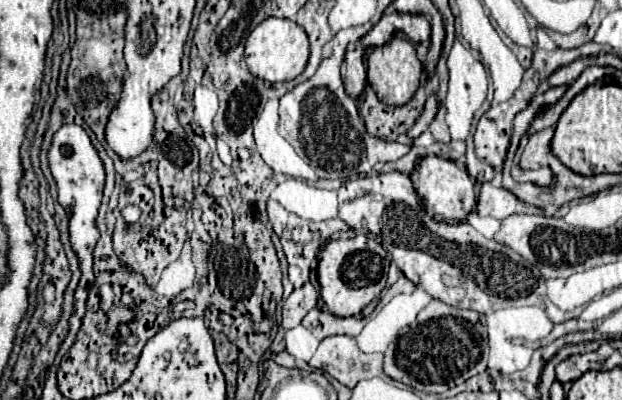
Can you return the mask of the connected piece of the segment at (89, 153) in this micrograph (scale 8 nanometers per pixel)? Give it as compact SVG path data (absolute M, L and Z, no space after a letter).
M65 124L61 126L53 140L51 140L51 146L49 146L49 168L51 168L51 174L57 182L57 192L59 192L59 204L67 210L67 216L69 216L69 240L71 240L71 248L73 252L77 254L79 258L79 268L81 268L81 280L79 280L79 286L75 290L75 312L73 316L69 318L69 334L67 338L63 340L54 362L47 372L45 378L46 384L57 383L57 371L59 369L60 362L65 353L70 349L73 340L75 340L75 334L81 326L81 318L85 314L85 300L87 300L87 290L89 290L89 284L93 282L93 270L91 270L91 264L93 264L93 246L99 238L99 230L95 226L95 218L97 218L97 210L99 210L99 204L101 204L101 196L103 196L103 186L105 186L105 170L103 170L103 162L101 158L97 156L97 150L93 148L91 140L89 140L89 134L77 126L77 124Z

